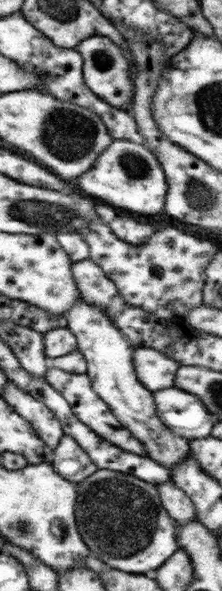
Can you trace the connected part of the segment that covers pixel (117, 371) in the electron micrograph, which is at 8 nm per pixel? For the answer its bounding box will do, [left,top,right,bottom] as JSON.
[64,298,190,470]

